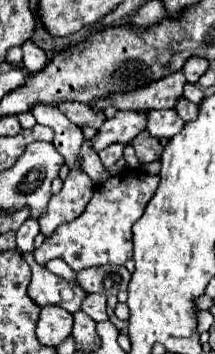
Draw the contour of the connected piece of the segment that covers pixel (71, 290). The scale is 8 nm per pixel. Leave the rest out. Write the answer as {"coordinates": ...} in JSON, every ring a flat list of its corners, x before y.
{"coordinates":[[26,253,23,257,33,271,33,279,29,283,29,295,37,305,41,307,59,305,65,307,69,313,81,309,81,303,87,297,87,293,81,287,61,279,45,266,35,263,32,253]]}

